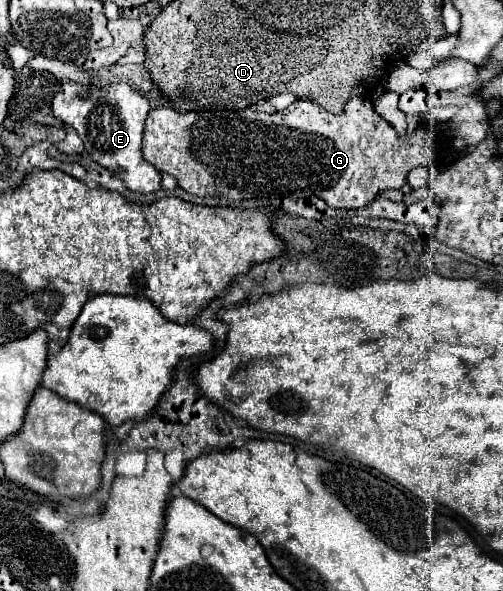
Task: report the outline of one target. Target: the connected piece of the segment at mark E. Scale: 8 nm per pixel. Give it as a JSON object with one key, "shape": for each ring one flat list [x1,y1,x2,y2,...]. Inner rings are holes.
{"shape":[[62,83,62,89,52,101,52,113,66,127,72,127,82,139,88,155,104,169,118,175,134,193,154,193,160,189,160,171,142,157,144,119,150,111,148,99,130,85,120,83,112,87,94,87,90,99,80,99,78,91,84,85]]}

